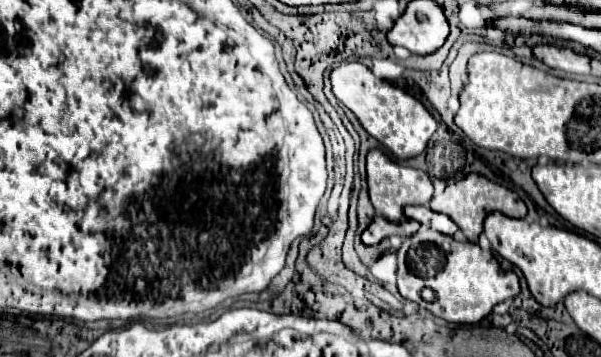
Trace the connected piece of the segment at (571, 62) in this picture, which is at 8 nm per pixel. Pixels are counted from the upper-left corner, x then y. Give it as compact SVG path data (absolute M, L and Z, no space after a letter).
M537 45L533 47L535 59L543 61L551 69L559 69L565 73L575 73L575 75L585 75L585 55L575 53L573 49L559 47L559 45Z

